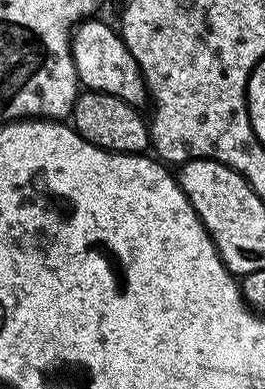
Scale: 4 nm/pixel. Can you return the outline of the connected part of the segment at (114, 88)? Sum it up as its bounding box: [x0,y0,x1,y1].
[71,17,148,108]

